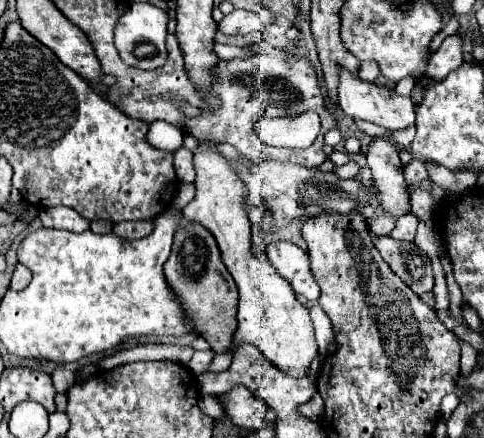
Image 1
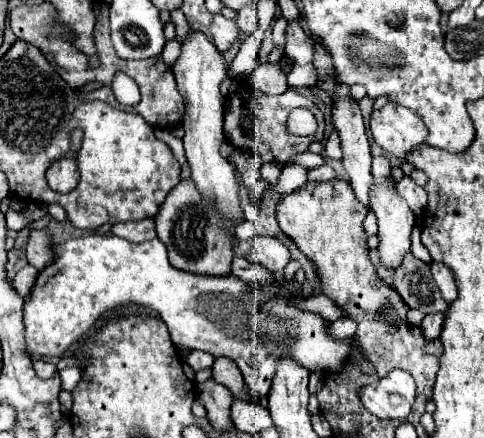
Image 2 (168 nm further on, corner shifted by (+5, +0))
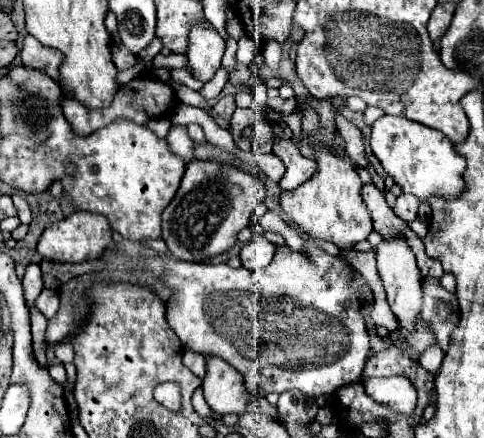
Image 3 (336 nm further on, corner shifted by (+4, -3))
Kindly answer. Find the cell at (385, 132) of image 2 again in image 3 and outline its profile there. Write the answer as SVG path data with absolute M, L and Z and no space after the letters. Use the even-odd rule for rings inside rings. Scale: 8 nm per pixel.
M383 115L373 123L371 139L369 139L373 155L381 161L383 169L401 185L403 193L413 193L421 201L427 197L443 197L453 199L463 189L463 169L465 159L455 153L453 145L441 131L425 127L405 117L389 117Z

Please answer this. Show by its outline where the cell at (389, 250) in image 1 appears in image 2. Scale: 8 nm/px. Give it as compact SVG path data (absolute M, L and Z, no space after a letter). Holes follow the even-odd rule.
M408 254L400 272L394 272L392 278L408 308L416 308L424 314L446 314L448 302L442 298L428 264Z

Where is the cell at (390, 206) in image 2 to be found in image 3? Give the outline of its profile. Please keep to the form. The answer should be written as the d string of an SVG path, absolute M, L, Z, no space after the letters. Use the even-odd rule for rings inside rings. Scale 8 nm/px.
M397 235L397 239L381 241L375 247L375 253L377 253L377 271L383 281L389 307L397 315L397 319L403 323L405 329L413 329L413 319L421 309L421 273L417 271L413 251L409 251L407 245L409 243L405 243L405 239Z

